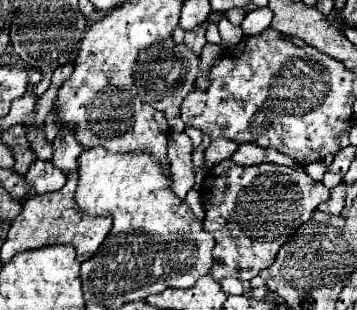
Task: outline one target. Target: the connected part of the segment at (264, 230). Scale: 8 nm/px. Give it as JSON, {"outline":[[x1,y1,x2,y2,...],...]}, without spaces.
{"outline":[[226,160,214,168,210,168,204,176,202,188,202,204,206,210,204,230,210,232,216,240,214,248,214,264,210,276,214,280,222,280,226,276,234,276,238,280,252,280,260,270,270,268,278,248,312,216,320,202,330,200,330,190,312,180,302,168,288,168,278,164,258,164,258,166,236,166,232,160]]}

